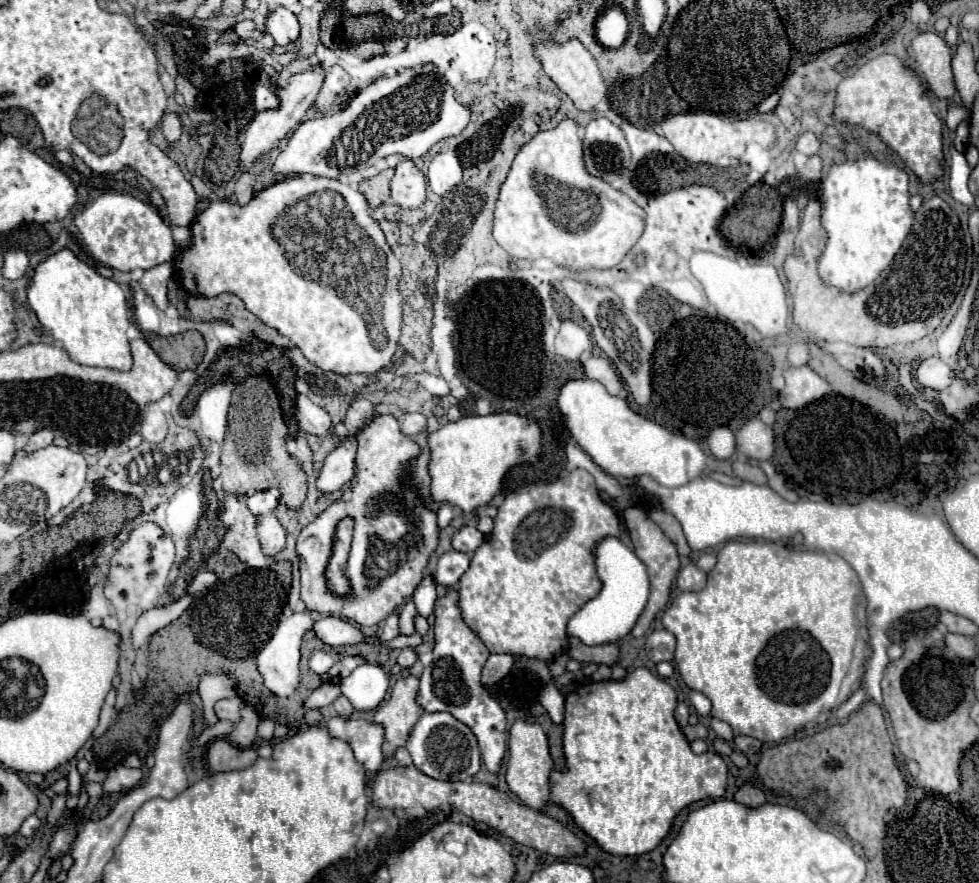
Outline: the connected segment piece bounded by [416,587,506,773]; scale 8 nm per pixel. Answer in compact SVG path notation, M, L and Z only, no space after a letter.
M448 589L446 595L436 599L434 605L434 661L424 667L420 677L420 689L416 695L416 703L426 711L448 711L458 721L468 725L478 739L478 747L488 771L496 773L500 769L502 757L506 753L506 713L500 701L482 685L482 667L490 655L482 639L472 631L462 617L458 605L458 591Z

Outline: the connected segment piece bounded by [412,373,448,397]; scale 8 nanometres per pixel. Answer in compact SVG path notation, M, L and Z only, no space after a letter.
M420 373L420 375L414 375L412 377L416 383L420 383L420 385L424 385L424 389L428 389L432 395L436 395L436 397L444 397L444 395L448 395L448 385L446 385L446 381L444 379L440 379L440 377L434 377L434 375L428 375L428 373Z

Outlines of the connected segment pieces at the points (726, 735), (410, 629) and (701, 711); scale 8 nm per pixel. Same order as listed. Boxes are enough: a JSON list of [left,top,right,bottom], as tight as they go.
[[710,719,734,743],[400,599,416,635],[690,691,712,715]]

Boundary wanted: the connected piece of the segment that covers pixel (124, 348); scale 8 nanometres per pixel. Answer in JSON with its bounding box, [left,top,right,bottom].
[28,247,132,371]

